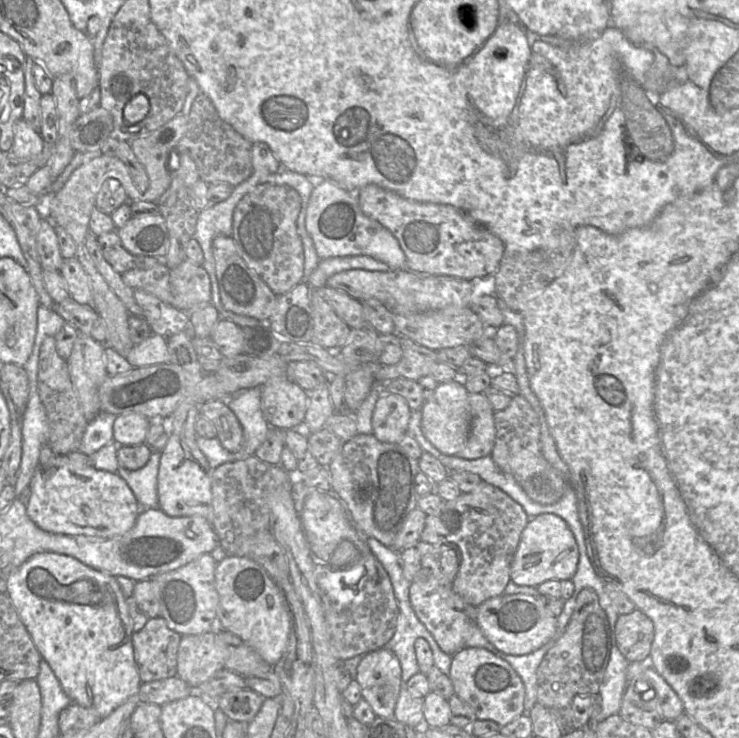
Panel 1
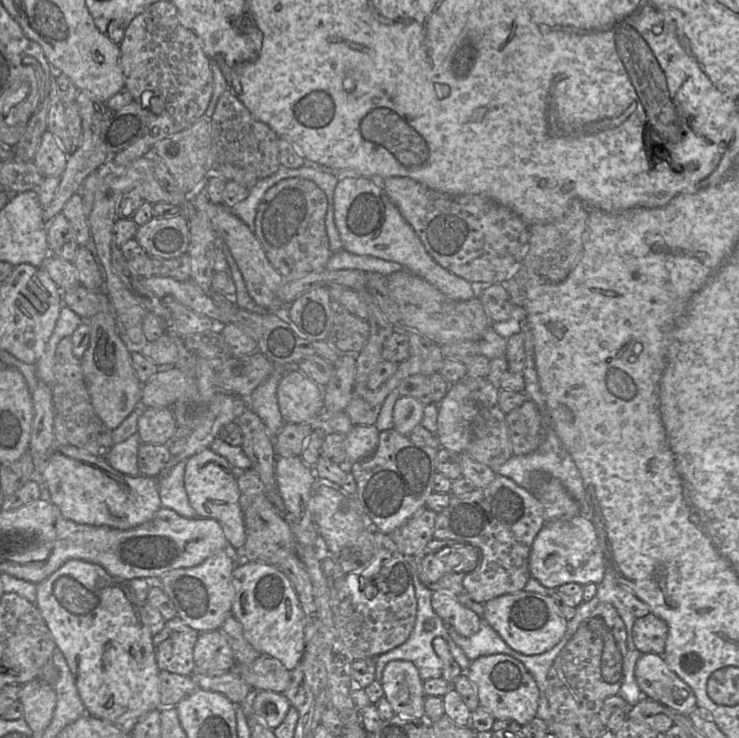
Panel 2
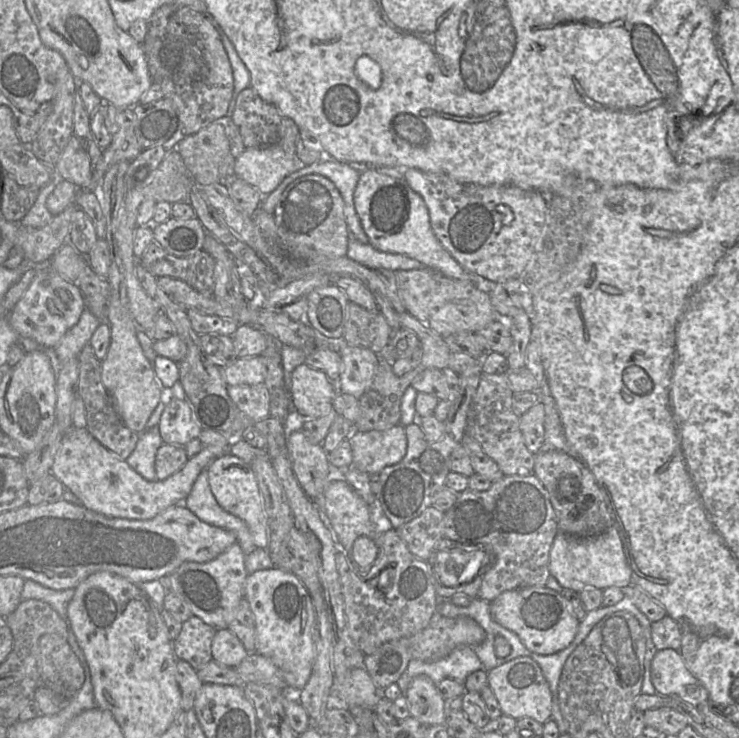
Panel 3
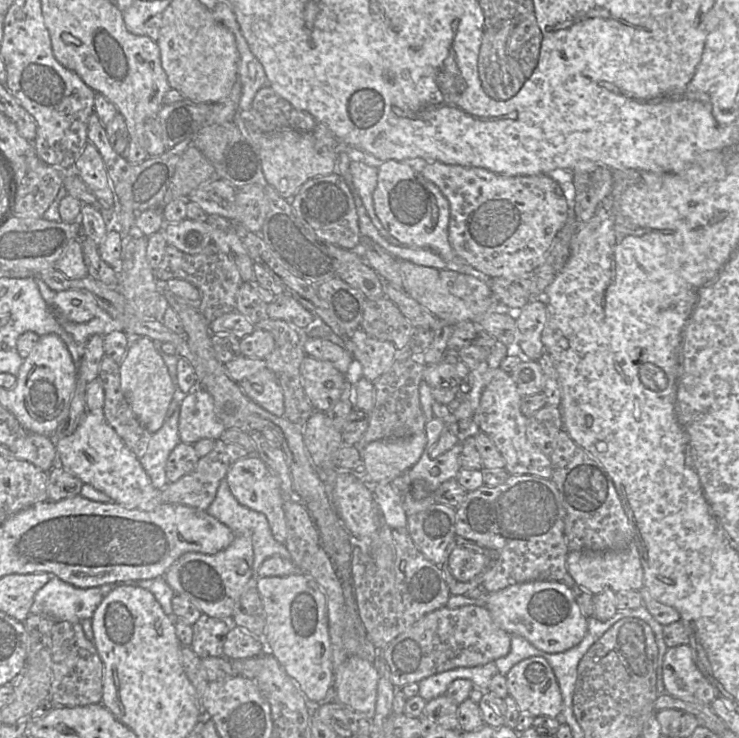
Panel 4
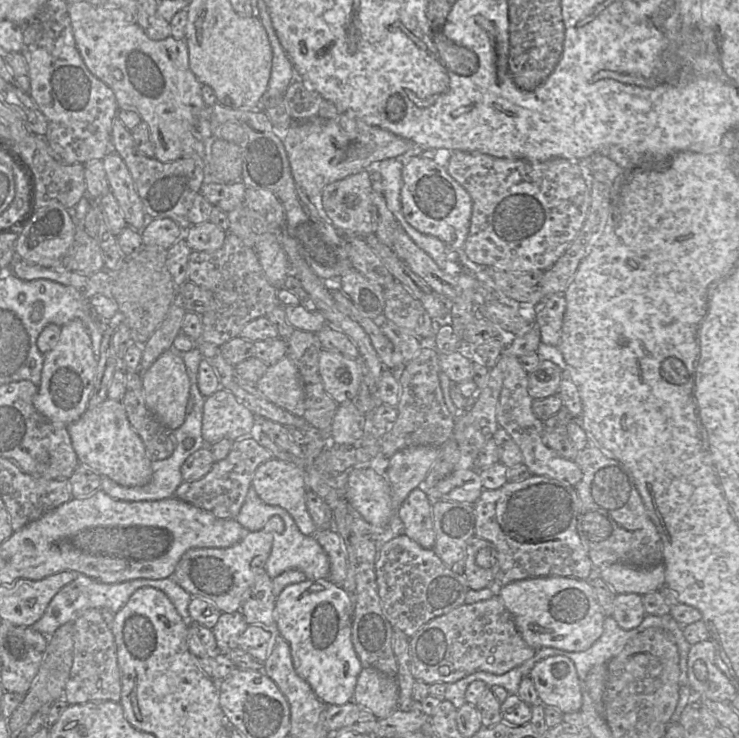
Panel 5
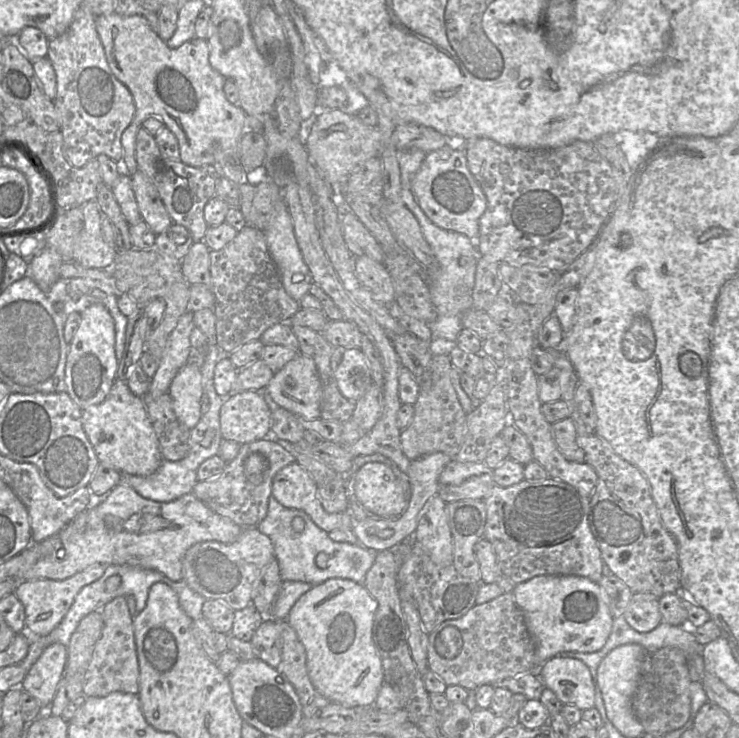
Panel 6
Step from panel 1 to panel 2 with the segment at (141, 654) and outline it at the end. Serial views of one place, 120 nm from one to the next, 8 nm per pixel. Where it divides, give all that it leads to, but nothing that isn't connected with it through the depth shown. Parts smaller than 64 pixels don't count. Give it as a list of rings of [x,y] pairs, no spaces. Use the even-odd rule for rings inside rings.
[[[178,617],[166,621],[164,628],[153,636],[159,670],[191,676],[194,673],[193,649],[199,634]]]

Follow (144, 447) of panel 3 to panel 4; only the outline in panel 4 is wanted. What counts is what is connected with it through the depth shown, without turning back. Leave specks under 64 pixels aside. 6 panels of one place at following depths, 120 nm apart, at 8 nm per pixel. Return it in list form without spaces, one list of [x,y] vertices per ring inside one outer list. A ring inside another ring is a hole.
[[[176,389],[162,427],[152,434],[146,453],[138,458],[154,487],[163,490],[168,484],[166,463],[173,449],[181,443],[178,431],[180,405],[185,393]]]

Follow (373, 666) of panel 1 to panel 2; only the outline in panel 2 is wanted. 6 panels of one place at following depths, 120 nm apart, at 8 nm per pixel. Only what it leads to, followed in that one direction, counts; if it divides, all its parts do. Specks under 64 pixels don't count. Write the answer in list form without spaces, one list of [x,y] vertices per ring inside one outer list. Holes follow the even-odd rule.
[[[388,662],[381,671],[379,682],[384,699],[389,702],[396,716],[425,719],[424,702],[427,696],[423,690],[423,680],[412,662]]]

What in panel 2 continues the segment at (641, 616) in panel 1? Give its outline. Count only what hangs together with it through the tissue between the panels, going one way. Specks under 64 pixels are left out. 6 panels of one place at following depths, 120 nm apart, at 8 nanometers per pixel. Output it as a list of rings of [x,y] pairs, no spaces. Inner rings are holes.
[[[653,613],[636,618],[632,627],[632,639],[640,653],[662,655],[668,636],[668,626]]]

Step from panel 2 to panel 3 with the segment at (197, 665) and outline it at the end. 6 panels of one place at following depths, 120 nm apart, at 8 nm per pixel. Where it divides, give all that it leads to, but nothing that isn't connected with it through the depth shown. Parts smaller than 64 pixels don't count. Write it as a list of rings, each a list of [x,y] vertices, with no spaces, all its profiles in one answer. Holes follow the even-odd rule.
[[[217,629],[211,650],[212,660],[233,668],[249,654],[238,637],[229,629]]]

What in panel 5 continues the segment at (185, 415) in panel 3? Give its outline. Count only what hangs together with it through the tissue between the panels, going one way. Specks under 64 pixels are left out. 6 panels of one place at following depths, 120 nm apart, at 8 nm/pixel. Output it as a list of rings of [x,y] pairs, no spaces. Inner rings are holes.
[[[219,389],[205,399],[203,405],[202,438],[209,444],[223,439],[235,441],[248,438],[257,421],[258,417],[246,408],[231,392]]]

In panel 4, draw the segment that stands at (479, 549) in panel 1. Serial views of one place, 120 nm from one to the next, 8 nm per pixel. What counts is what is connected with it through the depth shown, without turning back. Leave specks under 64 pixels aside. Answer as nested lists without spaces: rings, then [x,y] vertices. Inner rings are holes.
[[[511,475],[508,479],[495,487],[482,486],[476,490],[470,491],[466,494],[465,498],[456,508],[456,535],[467,540],[472,540],[477,542],[479,545],[482,545],[488,549],[494,549],[498,553],[498,563],[497,565],[488,573],[485,574],[484,582],[482,586],[491,594],[502,590],[508,586],[531,582],[531,581],[561,581],[562,577],[569,575],[567,570],[567,556],[570,552],[565,535],[565,517],[566,510],[564,507],[563,498],[559,492],[556,484],[550,478],[543,478],[534,475]]]

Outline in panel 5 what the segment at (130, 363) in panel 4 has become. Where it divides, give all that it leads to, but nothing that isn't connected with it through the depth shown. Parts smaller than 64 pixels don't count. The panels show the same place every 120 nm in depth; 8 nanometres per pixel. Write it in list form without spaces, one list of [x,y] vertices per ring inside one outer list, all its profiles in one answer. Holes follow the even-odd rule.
[[[173,348],[165,351],[147,370],[141,370],[140,375],[147,408],[168,429],[179,428],[185,421],[191,385],[180,353]]]

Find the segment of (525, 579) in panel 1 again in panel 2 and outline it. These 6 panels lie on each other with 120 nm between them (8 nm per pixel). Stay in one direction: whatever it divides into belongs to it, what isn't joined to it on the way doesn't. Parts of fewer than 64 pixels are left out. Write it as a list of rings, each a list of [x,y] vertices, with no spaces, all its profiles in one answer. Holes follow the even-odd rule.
[[[581,516],[547,521],[533,541],[529,572],[547,588],[566,583],[599,584],[607,573],[606,557],[593,522]]]

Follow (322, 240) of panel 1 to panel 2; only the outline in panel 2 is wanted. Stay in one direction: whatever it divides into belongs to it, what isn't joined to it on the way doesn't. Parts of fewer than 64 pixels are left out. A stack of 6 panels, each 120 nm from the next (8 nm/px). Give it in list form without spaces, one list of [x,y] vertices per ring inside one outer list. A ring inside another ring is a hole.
[[[343,177],[336,185],[333,196],[334,220],[338,229],[343,250],[362,256],[372,256],[401,264],[404,270],[411,272],[429,282],[453,300],[464,301],[479,296],[475,286],[492,284],[471,284],[465,279],[451,273],[439,265],[427,252],[422,241],[412,226],[405,220],[399,209],[391,202],[378,179],[362,177]]]

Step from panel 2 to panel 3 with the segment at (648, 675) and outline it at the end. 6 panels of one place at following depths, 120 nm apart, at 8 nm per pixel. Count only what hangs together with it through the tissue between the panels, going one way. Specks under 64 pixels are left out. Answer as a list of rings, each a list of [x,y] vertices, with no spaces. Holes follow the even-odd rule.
[[[658,650],[652,660],[650,675],[659,695],[679,697],[695,706],[710,701],[708,691],[687,669],[679,650]]]

